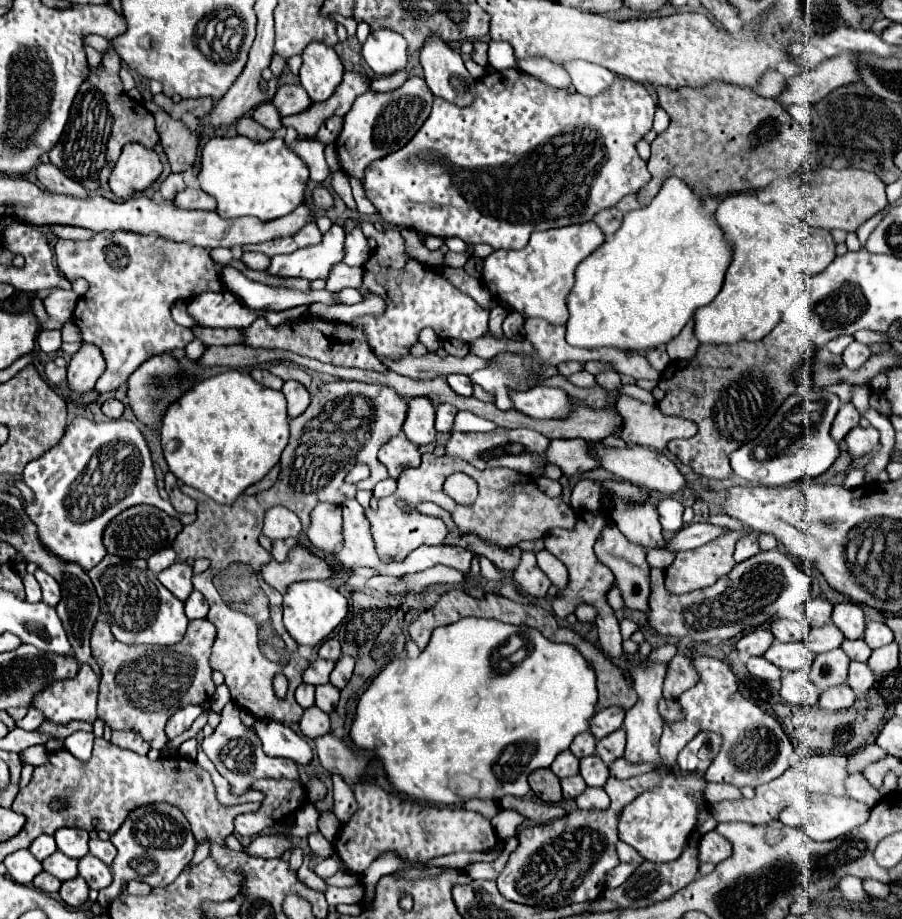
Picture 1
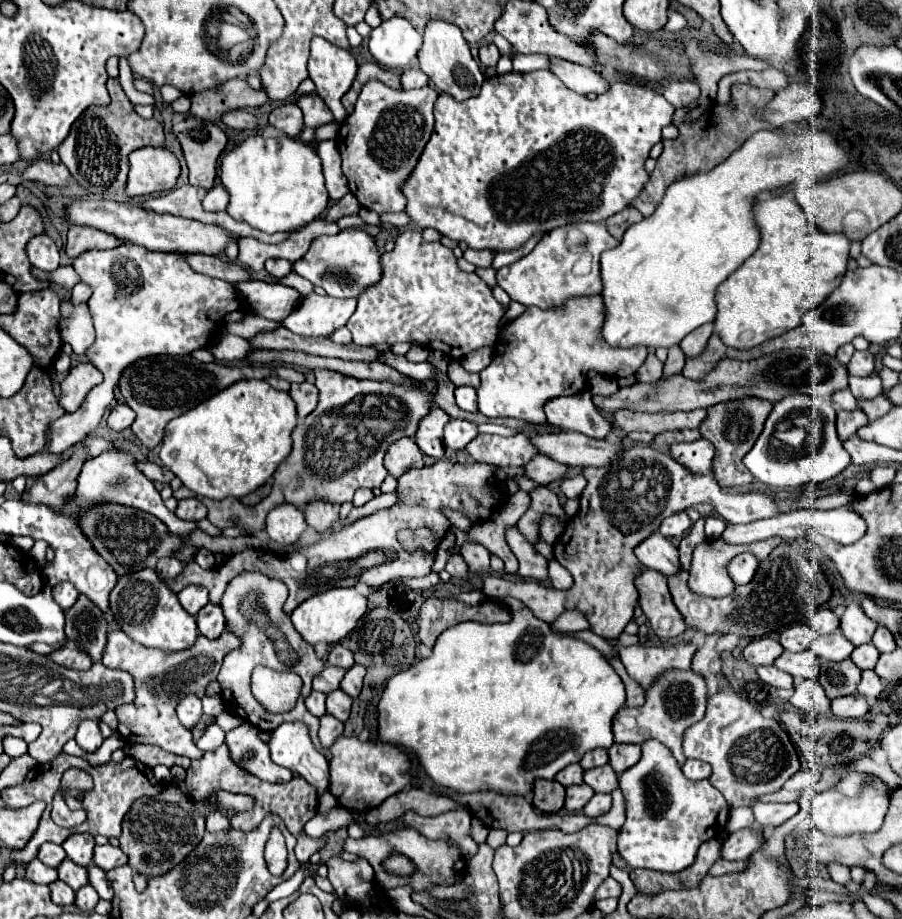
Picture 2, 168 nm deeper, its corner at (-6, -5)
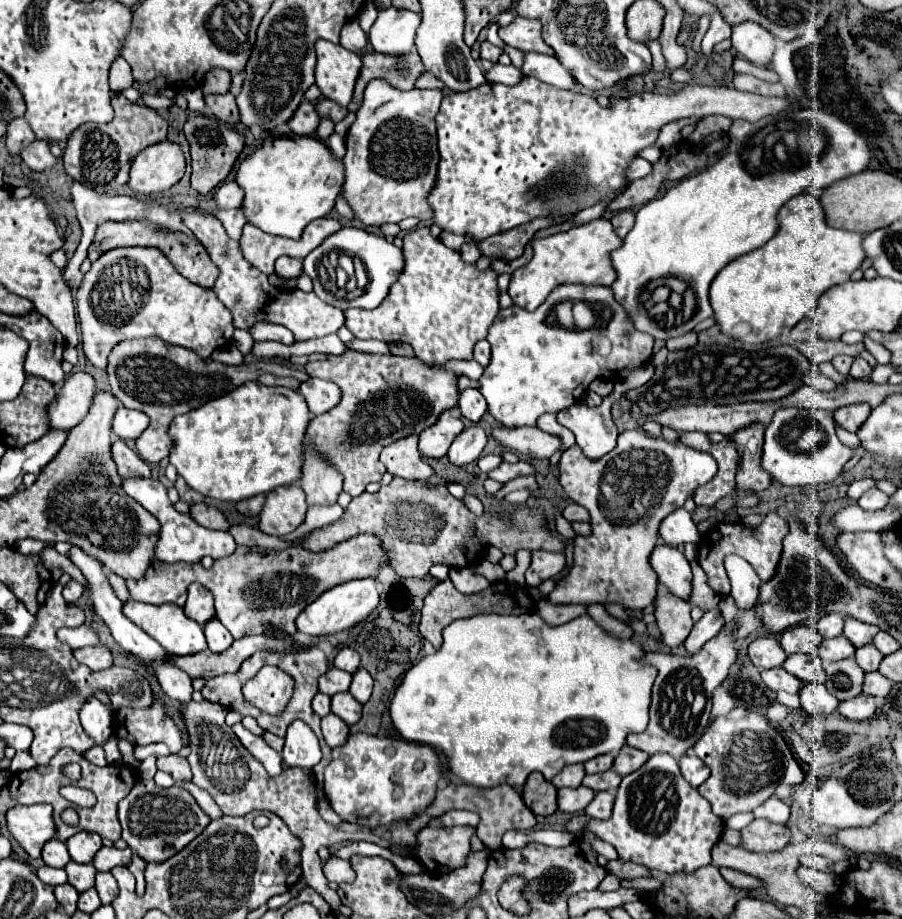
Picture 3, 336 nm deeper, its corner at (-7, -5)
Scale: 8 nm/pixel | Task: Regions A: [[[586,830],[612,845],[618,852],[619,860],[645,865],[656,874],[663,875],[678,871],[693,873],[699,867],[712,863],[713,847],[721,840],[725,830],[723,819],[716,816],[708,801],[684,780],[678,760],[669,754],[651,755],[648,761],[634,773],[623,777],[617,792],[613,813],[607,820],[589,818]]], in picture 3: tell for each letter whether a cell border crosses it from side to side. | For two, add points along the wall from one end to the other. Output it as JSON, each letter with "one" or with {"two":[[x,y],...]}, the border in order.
{"A":"one"}

